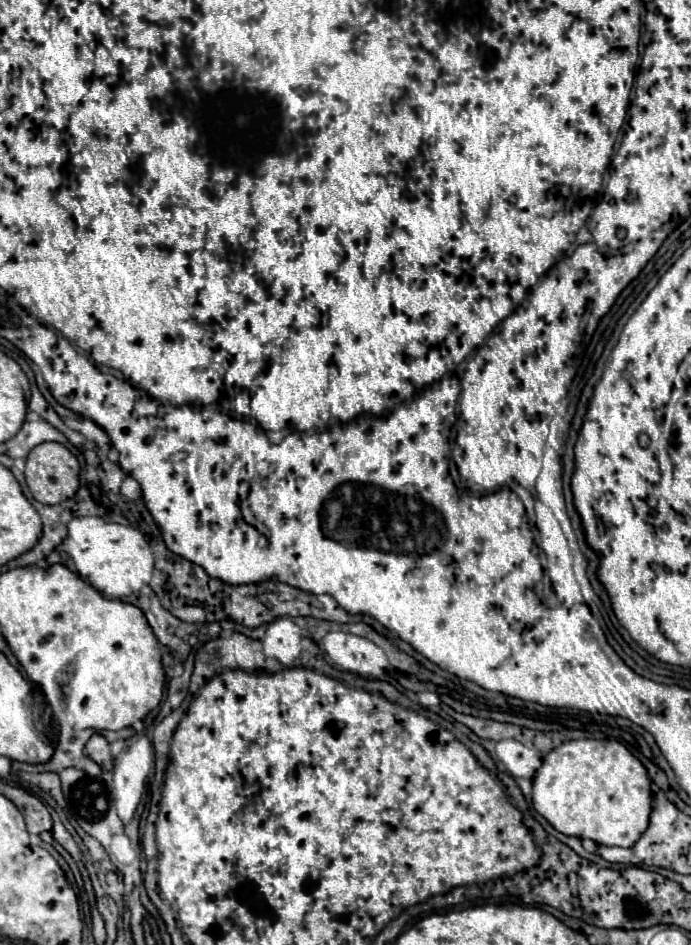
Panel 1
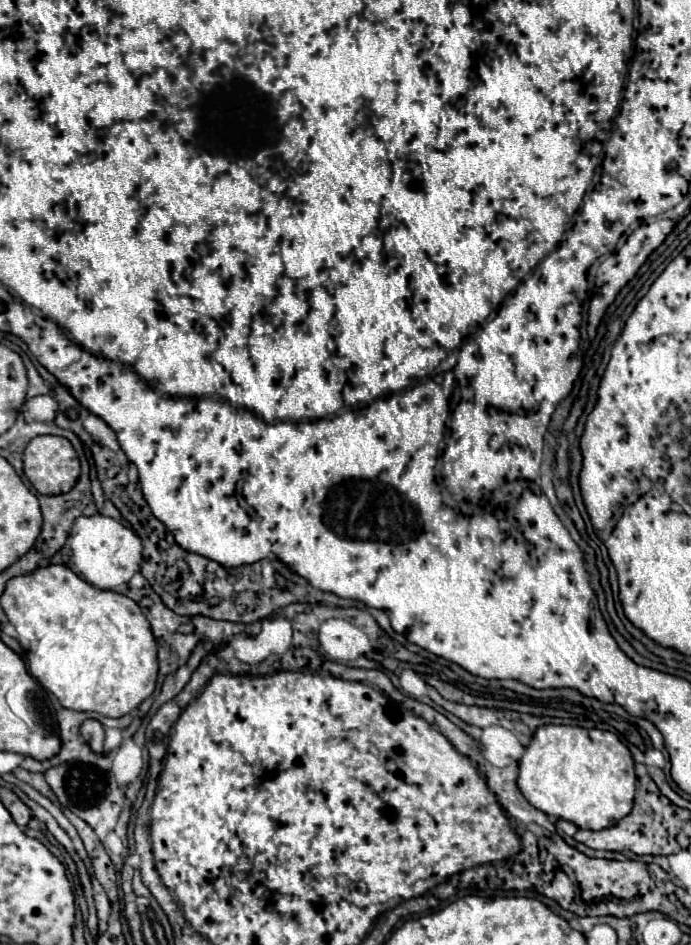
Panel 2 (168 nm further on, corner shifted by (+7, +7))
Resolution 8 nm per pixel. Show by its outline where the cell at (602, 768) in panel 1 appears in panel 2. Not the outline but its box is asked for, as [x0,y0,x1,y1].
[517,724,637,830]

